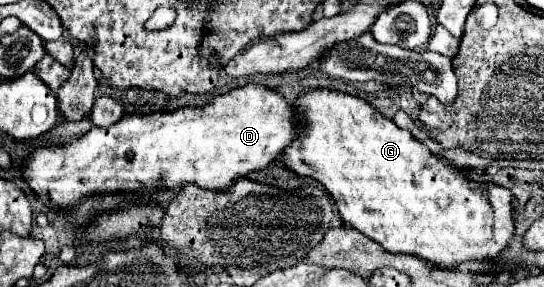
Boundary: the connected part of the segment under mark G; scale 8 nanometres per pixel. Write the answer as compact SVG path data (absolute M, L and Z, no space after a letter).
M323 87L323 89L309 89L309 91L305 91L301 95L299 103L295 105L295 117L297 117L297 125L299 125L299 135L297 135L297 139L289 147L285 147L285 151L281 155L281 163L289 171L295 171L297 175L311 177L311 179L319 181L331 193L331 197L335 199L335 205L337 205L339 213L341 213L341 219L345 221L345 225L351 225L353 229L361 231L369 239L381 243L381 247L387 249L389 253L415 255L415 257L425 259L425 261L429 261L433 265L439 265L439 267L451 267L455 263L469 263L469 261L485 263L485 261L491 261L493 257L497 257L497 253L501 253L507 247L509 239L513 237L513 197L511 197L511 193L505 187L471 181L467 177L469 175L467 169L455 169L445 159L439 159L439 157L431 155L429 149L421 141L415 141L413 135L407 129L399 129L391 119L381 115L371 103L367 103L367 101L363 101L359 97L341 93L341 91L327 89L327 87Z

